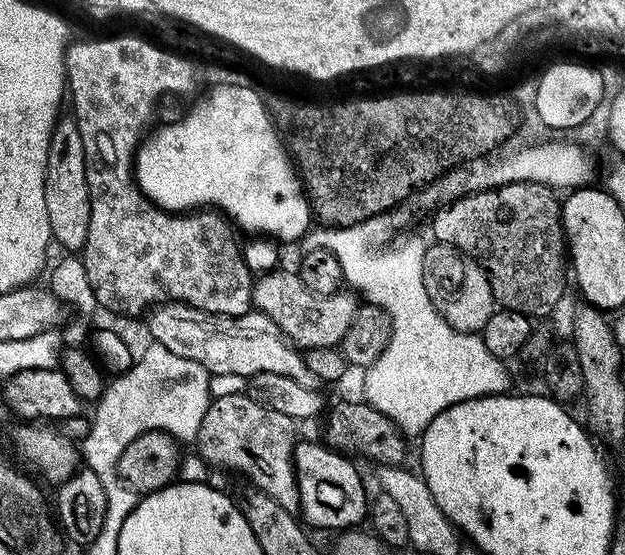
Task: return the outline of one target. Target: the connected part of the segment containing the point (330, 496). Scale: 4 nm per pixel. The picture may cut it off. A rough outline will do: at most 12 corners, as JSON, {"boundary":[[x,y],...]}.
{"boundary":[[318,441],[294,446],[301,520],[353,530],[368,517],[362,473]]}

